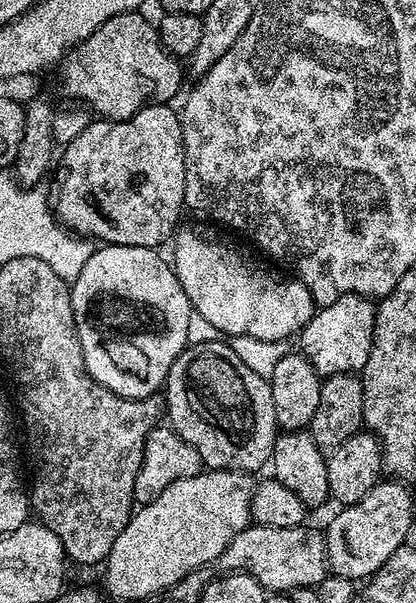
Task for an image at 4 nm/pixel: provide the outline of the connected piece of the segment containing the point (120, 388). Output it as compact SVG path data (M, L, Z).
M102 243L83 262L79 278L71 281L69 289L85 368L95 382L128 400L150 399L153 391L164 385L175 358L189 344L187 322L191 322L195 313L183 286L179 286L172 263L161 254L147 246Z

